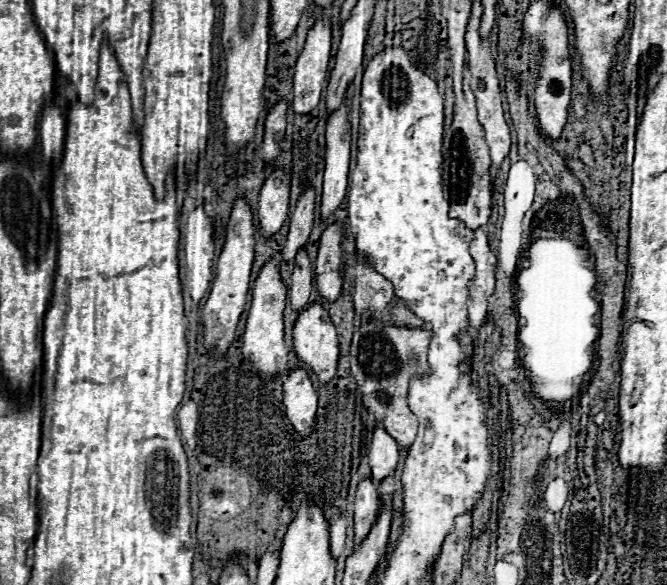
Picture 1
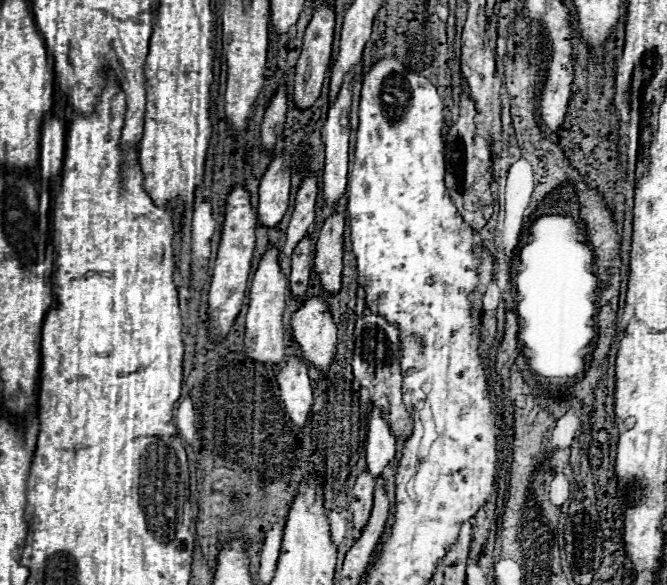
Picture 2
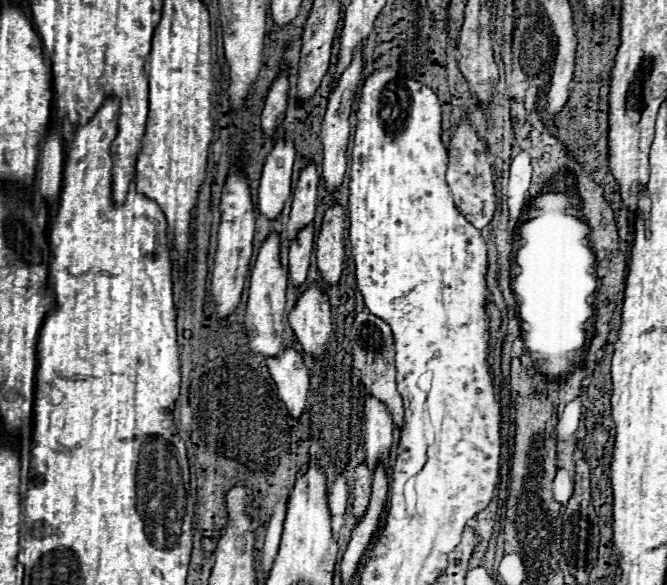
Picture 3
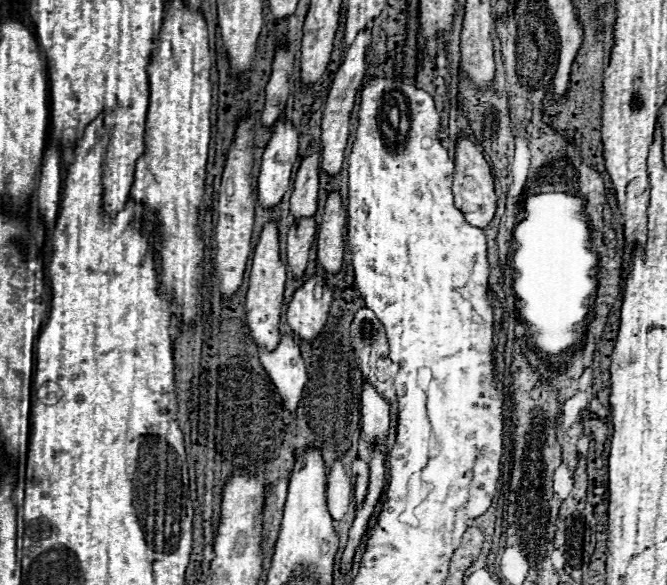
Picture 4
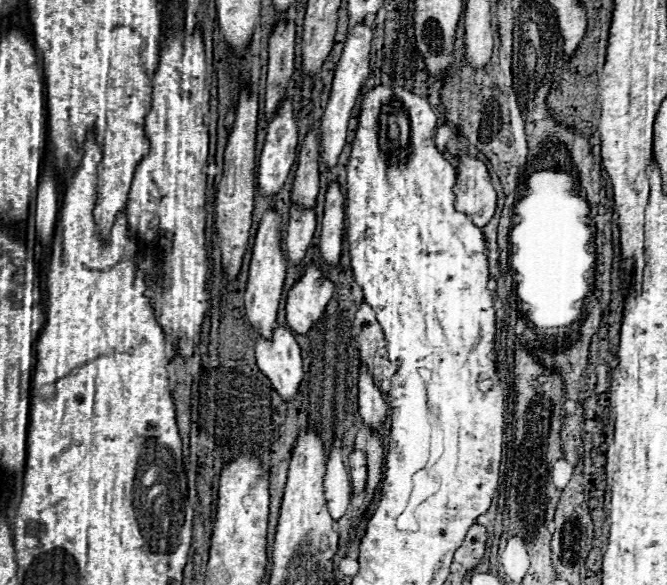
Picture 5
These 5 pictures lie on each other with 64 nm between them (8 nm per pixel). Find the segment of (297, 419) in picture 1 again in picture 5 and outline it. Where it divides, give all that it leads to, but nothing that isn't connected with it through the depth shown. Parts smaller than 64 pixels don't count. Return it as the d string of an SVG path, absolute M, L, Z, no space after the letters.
M276 328L272 340L256 340L256 362L286 402L296 398L304 370L300 346L288 328Z

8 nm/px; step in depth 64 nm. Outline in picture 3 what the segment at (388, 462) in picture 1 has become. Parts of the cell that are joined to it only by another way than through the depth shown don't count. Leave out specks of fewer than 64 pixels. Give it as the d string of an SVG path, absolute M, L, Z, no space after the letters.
M372 396L366 398L364 414L366 414L366 424L364 424L366 466L374 472L374 468L390 456L394 428L388 408Z

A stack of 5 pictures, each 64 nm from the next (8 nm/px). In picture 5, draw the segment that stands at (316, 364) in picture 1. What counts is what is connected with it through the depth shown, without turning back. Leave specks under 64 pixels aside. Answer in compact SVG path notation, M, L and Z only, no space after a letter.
M310 264L286 298L286 320L290 318L290 328L296 334L310 332L324 316L332 292L334 284L324 278L318 264Z

